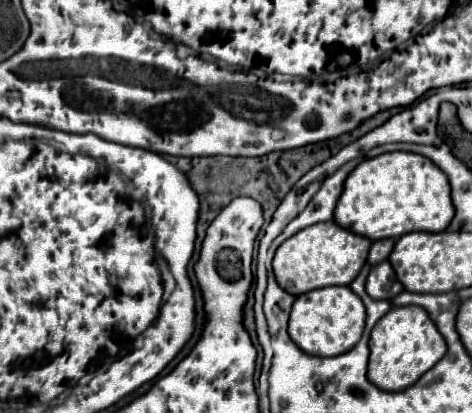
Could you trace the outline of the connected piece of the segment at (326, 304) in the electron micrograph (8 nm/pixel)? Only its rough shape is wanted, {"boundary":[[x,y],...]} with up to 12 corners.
{"boundary":[[351,287],[295,299],[289,335],[311,355],[355,347],[365,305]]}

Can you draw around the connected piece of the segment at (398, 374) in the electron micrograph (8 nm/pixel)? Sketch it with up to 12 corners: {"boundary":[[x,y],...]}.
{"boundary":[[419,305],[371,331],[367,377],[407,389],[447,353]]}

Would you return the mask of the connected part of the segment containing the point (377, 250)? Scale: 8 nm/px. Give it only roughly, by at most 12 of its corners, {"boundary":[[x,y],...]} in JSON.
{"boundary":[[379,239],[371,245],[371,265],[385,261],[395,245],[393,239]]}

